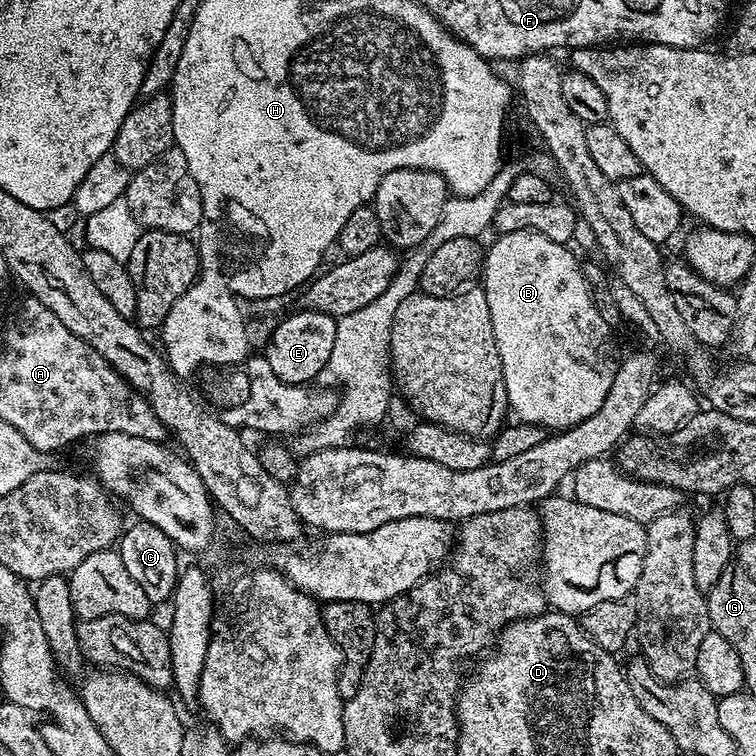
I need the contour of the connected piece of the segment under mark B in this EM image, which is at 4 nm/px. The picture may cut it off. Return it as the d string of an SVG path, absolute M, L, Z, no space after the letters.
M514 230L501 232L495 237L497 240L492 245L487 245L484 262L482 265L482 287L486 294L486 306L490 306L490 322L494 326L494 338L498 346L498 354L502 358L502 374L506 382L508 407L514 413L515 419L526 424L537 424L549 430L563 430L581 424L590 414L598 414L602 402L606 402L606 394L610 394L610 386L614 386L614 374L618 363L616 356L616 340L614 329L606 325L604 319L595 306L592 297L593 285L588 284L580 264L576 261L577 253L567 244L550 242L546 234L538 234L530 230Z

